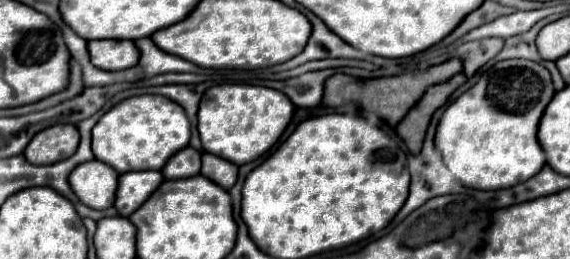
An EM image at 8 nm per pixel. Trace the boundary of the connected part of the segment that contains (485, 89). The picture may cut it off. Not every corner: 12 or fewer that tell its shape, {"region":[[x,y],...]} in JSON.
{"region":[[506,59],[446,107],[434,145],[456,181],[498,191],[546,163],[552,95]]}

